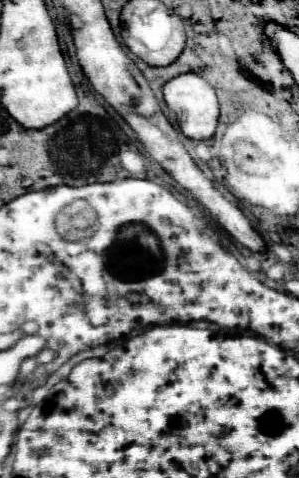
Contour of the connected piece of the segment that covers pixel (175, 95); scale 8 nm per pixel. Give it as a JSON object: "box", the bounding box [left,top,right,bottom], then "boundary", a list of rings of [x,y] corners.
{"box":[163,73,219,139],"boundary":[[[197,73],[177,75],[165,83],[163,95],[165,95],[167,107],[177,115],[177,123],[179,123],[185,137],[211,139],[215,135],[217,119],[219,119],[219,101],[217,101],[215,89],[205,79],[201,79]]]}

